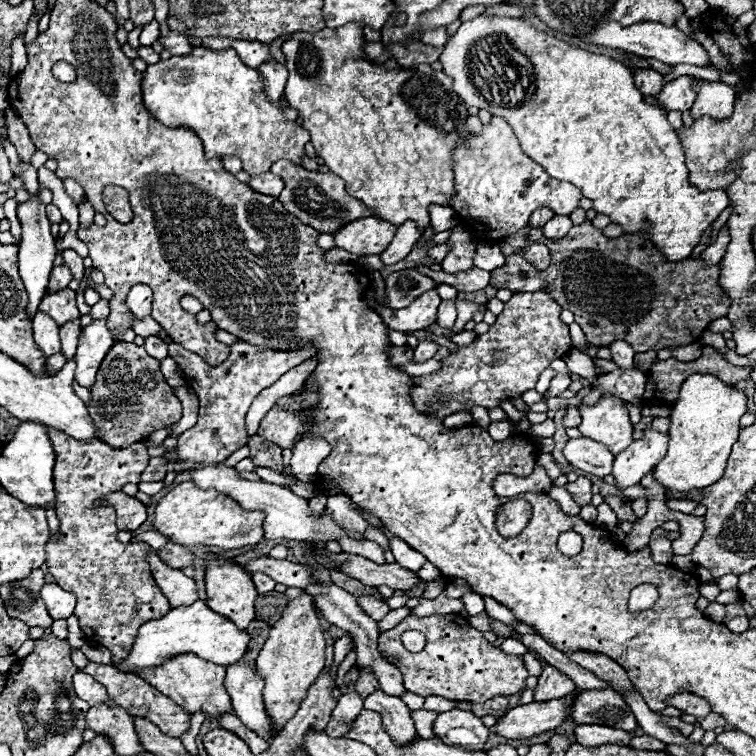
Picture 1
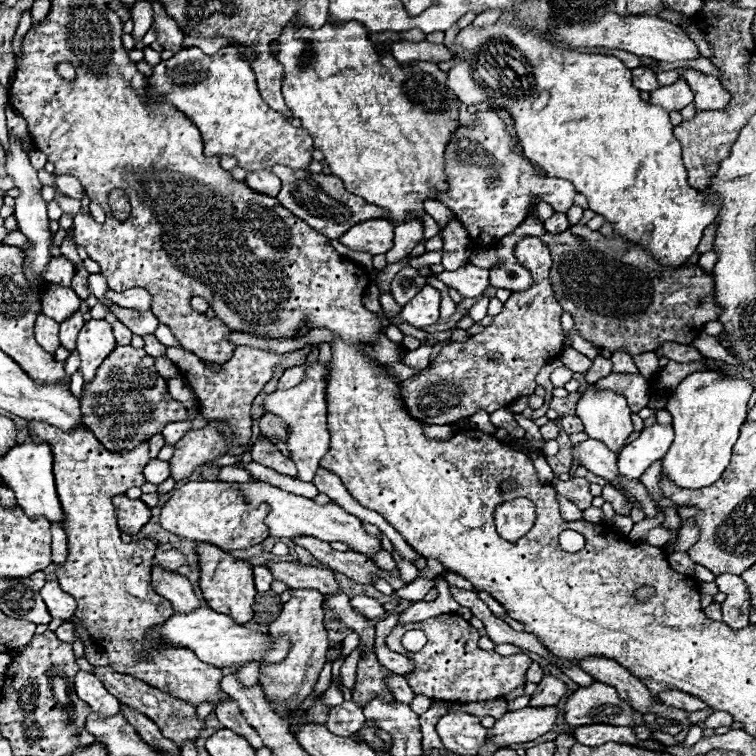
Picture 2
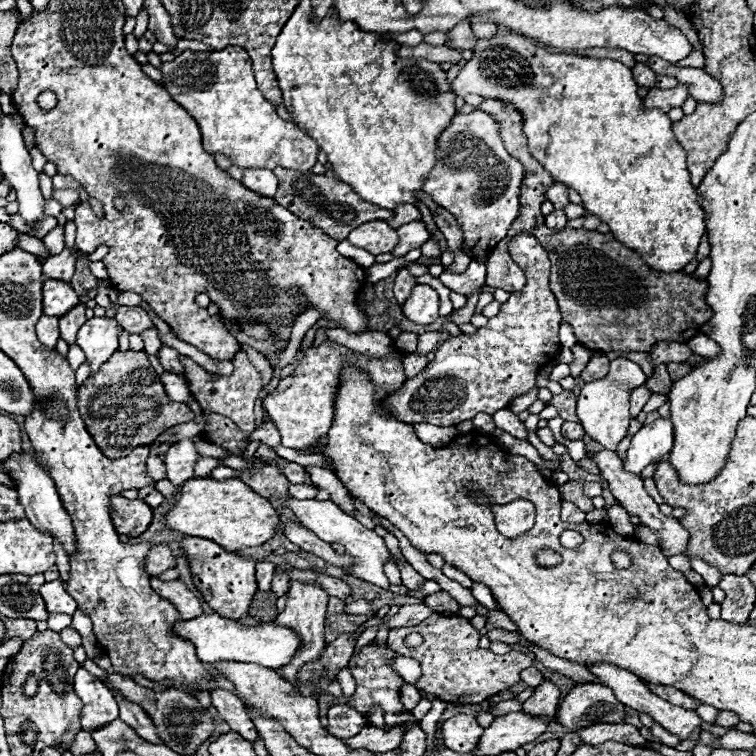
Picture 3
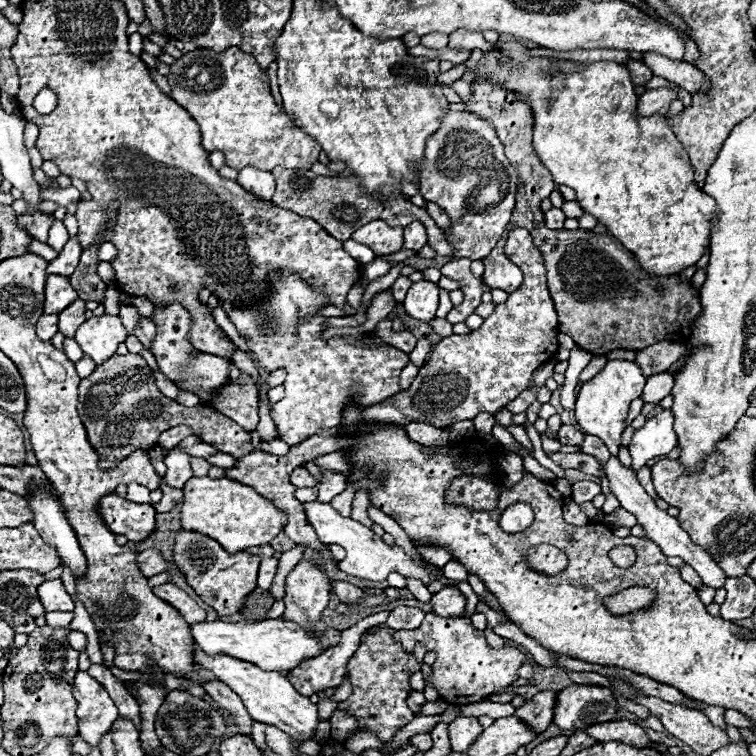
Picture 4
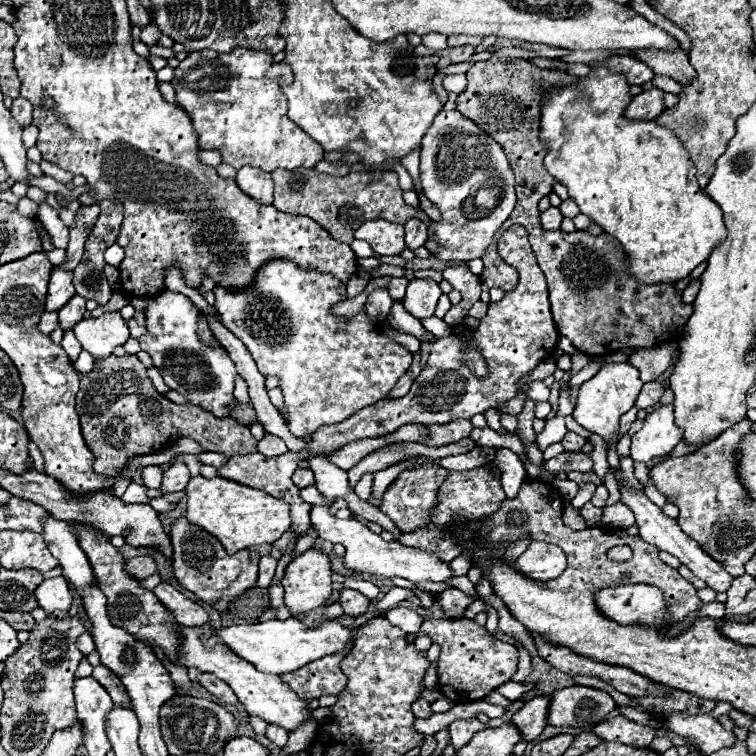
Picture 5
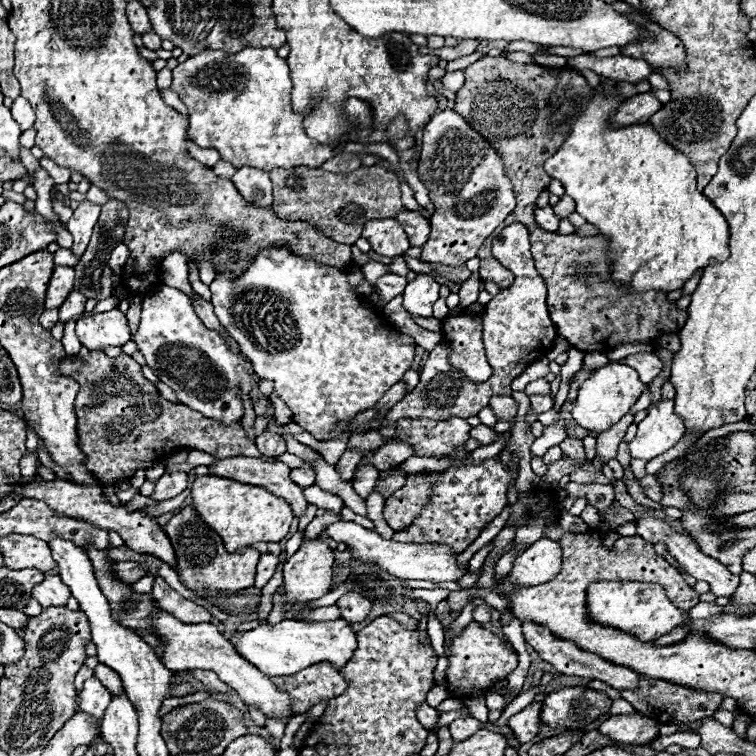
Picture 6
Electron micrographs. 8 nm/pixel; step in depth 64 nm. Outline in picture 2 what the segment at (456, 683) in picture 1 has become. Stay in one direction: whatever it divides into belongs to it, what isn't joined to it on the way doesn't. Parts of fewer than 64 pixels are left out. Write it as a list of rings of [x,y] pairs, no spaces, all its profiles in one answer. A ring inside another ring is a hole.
[[[440,614],[422,622],[414,624],[398,624],[386,638],[386,646],[392,652],[404,654],[414,660],[416,672],[406,676],[408,684],[416,694],[428,696],[432,700],[444,700],[444,702],[484,702],[494,700],[500,696],[510,694],[514,688],[524,686],[524,674],[530,668],[532,660],[526,654],[512,654],[512,656],[500,656],[494,650],[482,650],[478,648],[478,630],[470,626],[468,620],[464,620],[458,614]],[[408,630],[422,630],[428,636],[426,646],[420,652],[408,652],[402,648],[400,640],[404,632]]]

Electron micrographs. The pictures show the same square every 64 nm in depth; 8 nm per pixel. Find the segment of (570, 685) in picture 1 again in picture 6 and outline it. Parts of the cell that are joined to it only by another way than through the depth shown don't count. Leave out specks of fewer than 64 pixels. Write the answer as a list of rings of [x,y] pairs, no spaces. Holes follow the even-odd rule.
[[[534,702],[534,704],[526,706],[522,712],[518,712],[518,714],[508,718],[508,726],[510,726],[510,730],[514,732],[514,738],[520,744],[530,742],[538,734],[538,728],[540,728],[540,708],[542,708],[542,704]]]

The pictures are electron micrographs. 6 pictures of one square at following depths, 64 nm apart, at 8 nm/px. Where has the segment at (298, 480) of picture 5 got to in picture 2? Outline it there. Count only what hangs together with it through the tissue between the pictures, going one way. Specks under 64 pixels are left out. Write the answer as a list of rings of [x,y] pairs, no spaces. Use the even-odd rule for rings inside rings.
[[[258,438],[252,444],[252,460],[262,464],[262,466],[268,466],[268,468],[272,468],[280,474],[296,478],[296,464],[290,458],[286,458],[274,444],[270,444],[264,438]]]

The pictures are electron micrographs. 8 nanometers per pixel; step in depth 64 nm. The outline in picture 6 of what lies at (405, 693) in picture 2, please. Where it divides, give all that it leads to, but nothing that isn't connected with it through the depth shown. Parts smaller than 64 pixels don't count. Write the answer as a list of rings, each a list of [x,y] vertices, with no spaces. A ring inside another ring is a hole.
[[[422,704],[422,706],[418,708],[416,716],[418,716],[420,724],[422,724],[426,730],[434,730],[436,724],[438,724],[438,712],[436,712],[432,706],[428,706],[428,704]]]

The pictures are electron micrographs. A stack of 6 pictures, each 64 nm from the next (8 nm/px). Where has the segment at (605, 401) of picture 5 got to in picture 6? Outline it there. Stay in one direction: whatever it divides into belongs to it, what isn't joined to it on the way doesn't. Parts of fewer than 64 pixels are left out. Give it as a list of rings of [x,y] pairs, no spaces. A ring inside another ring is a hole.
[[[608,364],[604,368],[594,370],[578,388],[578,400],[576,406],[572,410],[574,420],[588,428],[588,430],[596,430],[596,432],[604,432],[610,426],[614,426],[624,414],[628,414],[630,406],[642,396],[642,392],[646,390],[646,384],[640,382],[638,374],[634,368],[624,366],[624,364]]]

